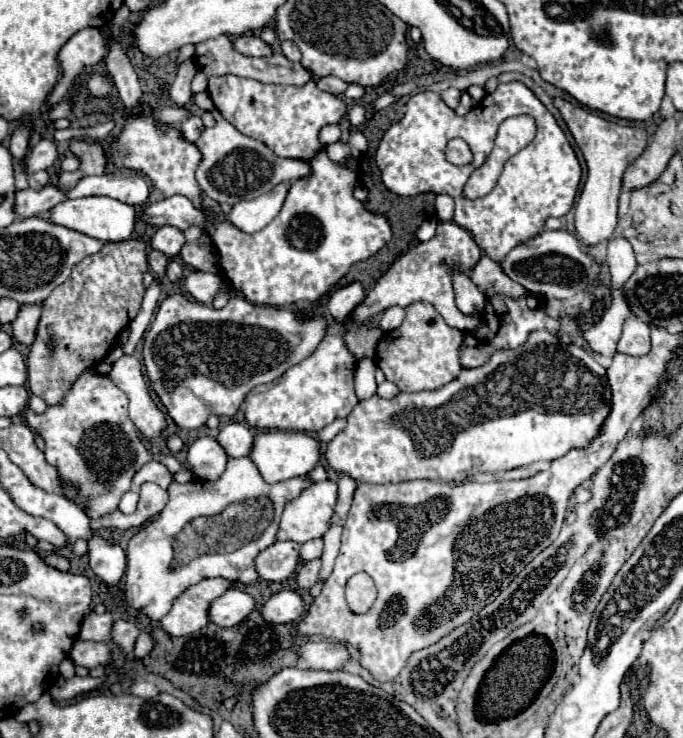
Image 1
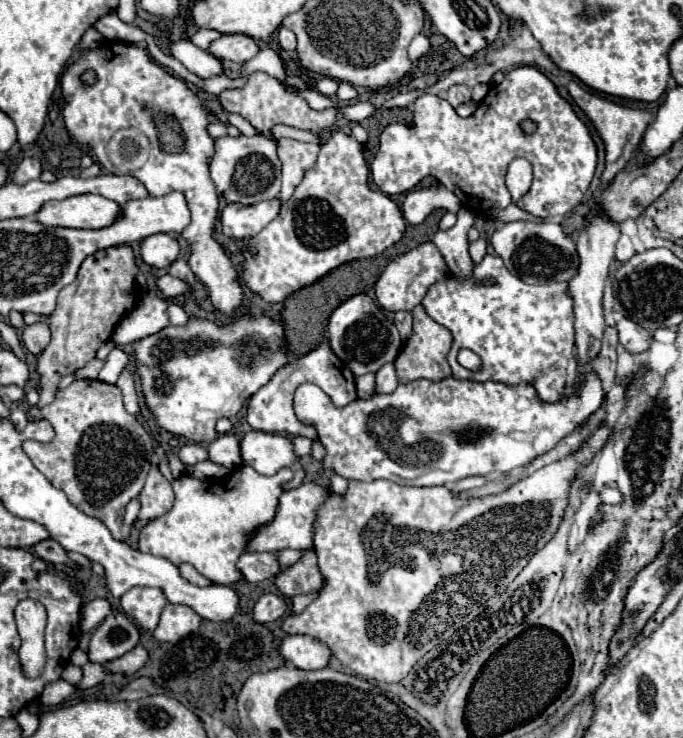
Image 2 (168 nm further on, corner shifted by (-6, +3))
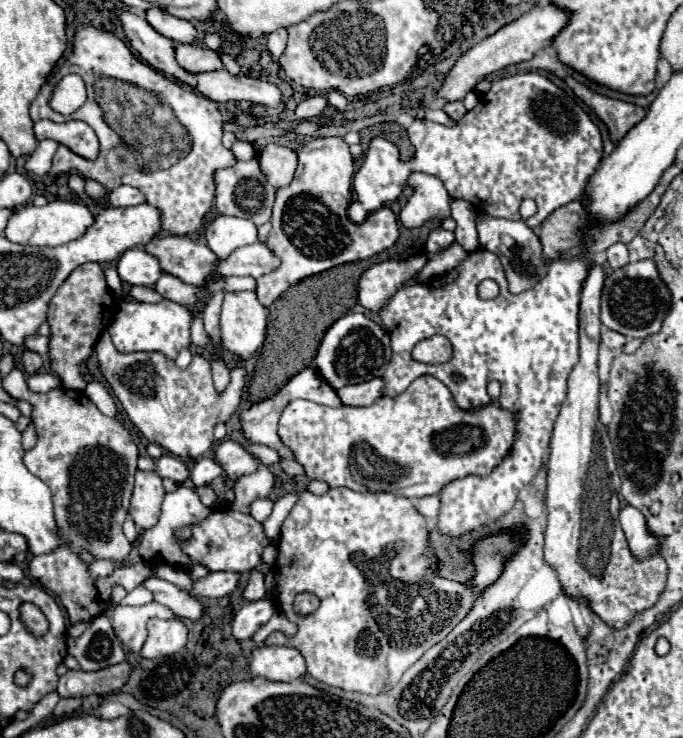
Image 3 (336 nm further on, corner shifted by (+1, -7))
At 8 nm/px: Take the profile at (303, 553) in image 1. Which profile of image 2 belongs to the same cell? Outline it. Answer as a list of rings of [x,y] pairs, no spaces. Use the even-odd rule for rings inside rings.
[[[279,550],[277,552],[277,556],[279,556],[279,562],[281,562],[281,566],[293,566],[293,562],[297,562],[297,558],[301,558],[301,554],[303,554],[305,550]]]

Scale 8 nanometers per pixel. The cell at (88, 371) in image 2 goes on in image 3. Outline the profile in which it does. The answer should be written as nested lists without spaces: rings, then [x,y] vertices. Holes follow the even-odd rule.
[[[32,374],[32,376],[28,376],[28,388],[32,390],[32,392],[48,392],[48,390],[52,390],[52,388],[58,388],[58,386],[62,386],[60,384],[60,380],[56,378],[56,376],[52,376],[52,374]]]

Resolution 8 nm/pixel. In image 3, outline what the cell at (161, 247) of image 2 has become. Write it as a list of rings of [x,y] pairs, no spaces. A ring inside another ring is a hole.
[[[130,248],[126,250],[116,264],[118,276],[124,284],[130,286],[154,286],[156,280],[162,276],[158,260],[144,252],[144,248]]]

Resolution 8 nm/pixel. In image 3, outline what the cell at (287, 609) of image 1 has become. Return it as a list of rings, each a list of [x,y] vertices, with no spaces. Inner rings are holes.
[[[270,600],[246,602],[232,620],[232,636],[236,640],[248,640],[260,626],[264,626],[272,618],[274,612],[276,606]]]

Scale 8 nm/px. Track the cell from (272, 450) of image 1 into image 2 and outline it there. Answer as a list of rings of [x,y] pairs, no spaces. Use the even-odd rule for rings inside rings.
[[[259,430],[243,434],[241,458],[243,464],[253,466],[259,474],[265,476],[273,476],[285,466],[293,468],[299,460],[293,440],[287,434],[271,434]]]

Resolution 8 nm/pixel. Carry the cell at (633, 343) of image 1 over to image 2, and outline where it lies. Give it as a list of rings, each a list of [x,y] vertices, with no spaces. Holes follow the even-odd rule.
[[[623,318],[623,320],[617,322],[617,332],[619,332],[619,342],[631,354],[645,352],[653,344],[651,332],[645,330],[645,328],[641,328],[641,326],[637,326],[629,318]]]

